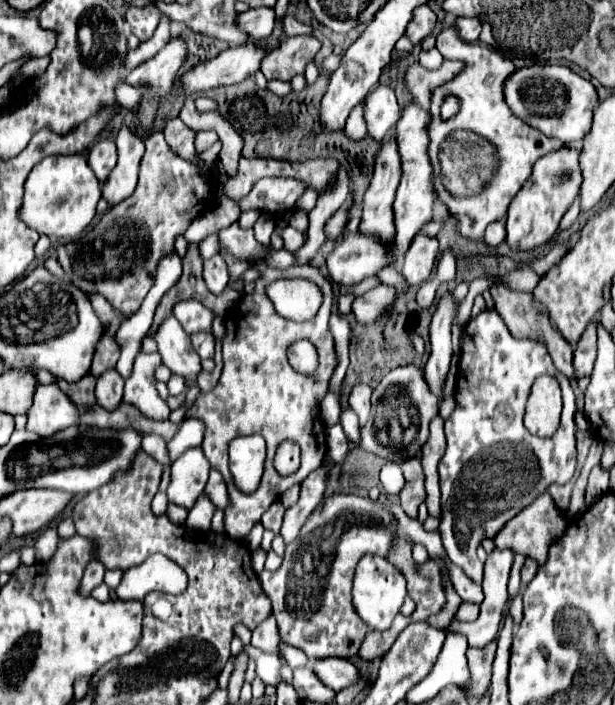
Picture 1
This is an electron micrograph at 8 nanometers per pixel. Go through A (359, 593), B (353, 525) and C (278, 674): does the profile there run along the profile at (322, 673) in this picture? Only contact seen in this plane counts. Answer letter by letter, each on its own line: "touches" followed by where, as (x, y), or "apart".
A: apart
B: touches (331, 657)
C: apart

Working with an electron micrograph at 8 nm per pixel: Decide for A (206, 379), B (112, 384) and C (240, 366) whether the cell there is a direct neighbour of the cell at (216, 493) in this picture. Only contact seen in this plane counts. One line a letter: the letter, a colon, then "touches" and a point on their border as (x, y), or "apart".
A: apart
B: apart
C: touches (226, 487)

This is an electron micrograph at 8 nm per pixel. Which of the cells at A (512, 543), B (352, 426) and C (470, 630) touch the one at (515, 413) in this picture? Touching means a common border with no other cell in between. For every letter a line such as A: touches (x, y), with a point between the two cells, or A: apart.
A: touches (526, 506)
B: apart
C: touches (483, 574)

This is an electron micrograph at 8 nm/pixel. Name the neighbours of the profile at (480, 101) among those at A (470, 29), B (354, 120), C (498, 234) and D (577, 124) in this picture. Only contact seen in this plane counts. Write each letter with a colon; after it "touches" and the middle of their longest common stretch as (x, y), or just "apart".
A: touches (462, 38)
B: apart
C: touches (490, 224)
D: touches (522, 119)

